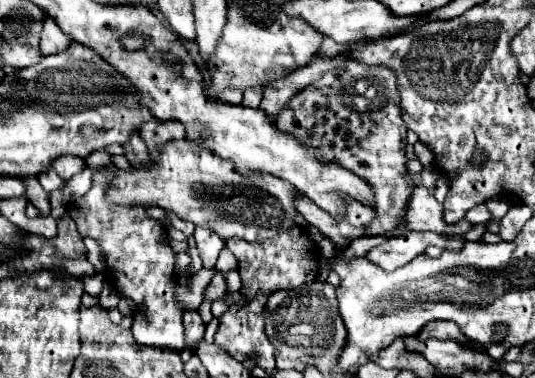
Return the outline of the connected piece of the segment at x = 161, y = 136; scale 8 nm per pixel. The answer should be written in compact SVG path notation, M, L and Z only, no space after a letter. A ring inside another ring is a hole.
M149 121L149 123L141 125L139 133L141 133L143 141L147 143L151 157L155 157L159 145L185 137L185 127L179 121Z

